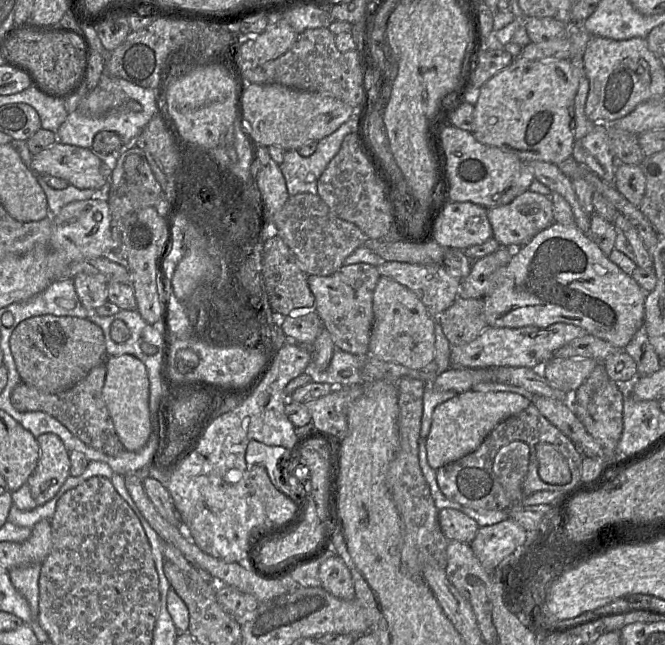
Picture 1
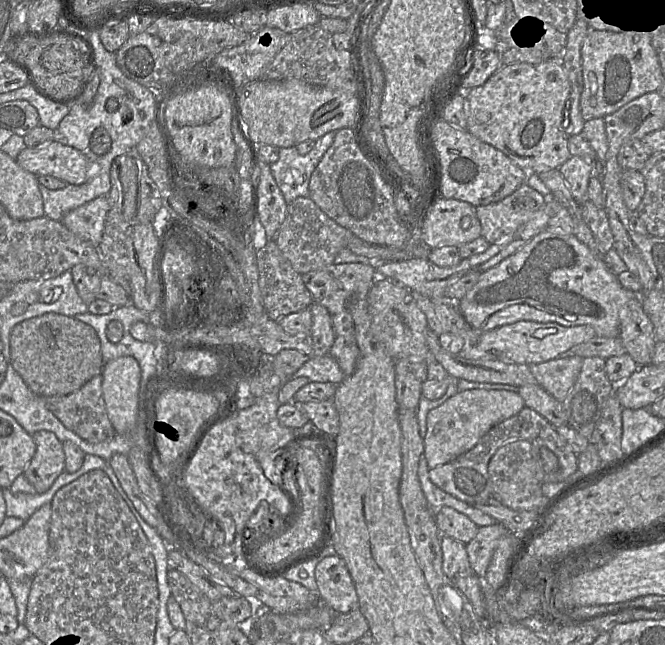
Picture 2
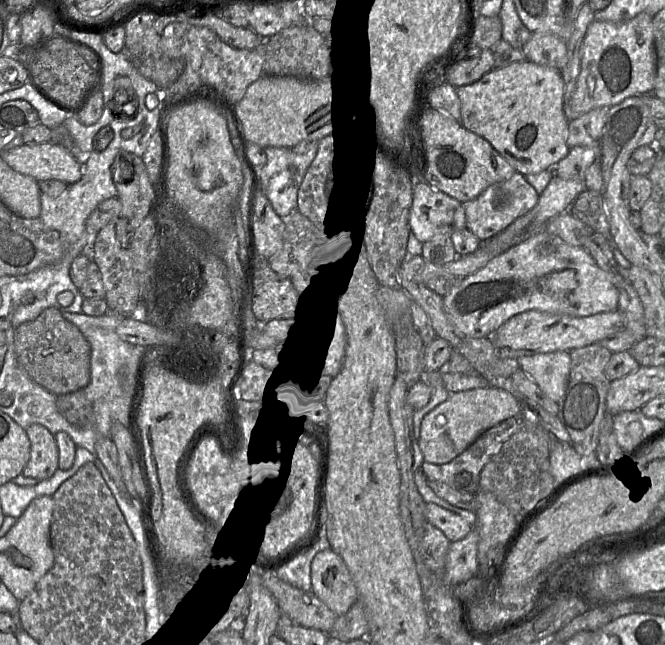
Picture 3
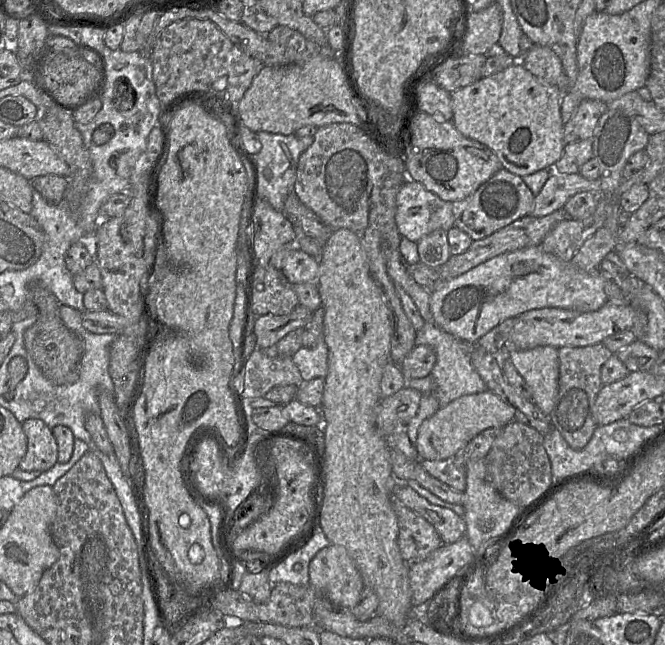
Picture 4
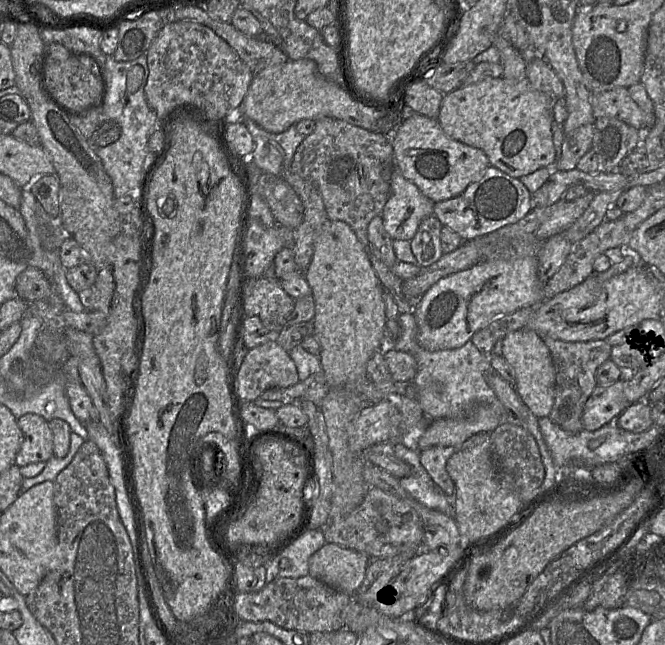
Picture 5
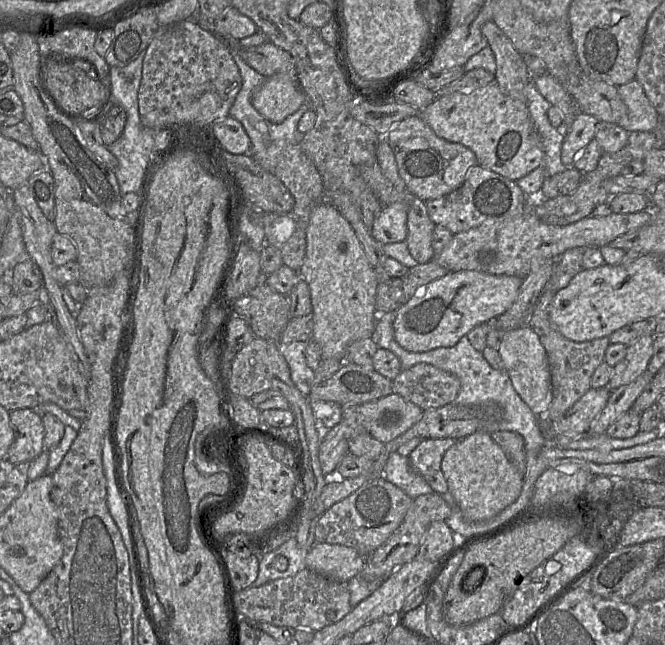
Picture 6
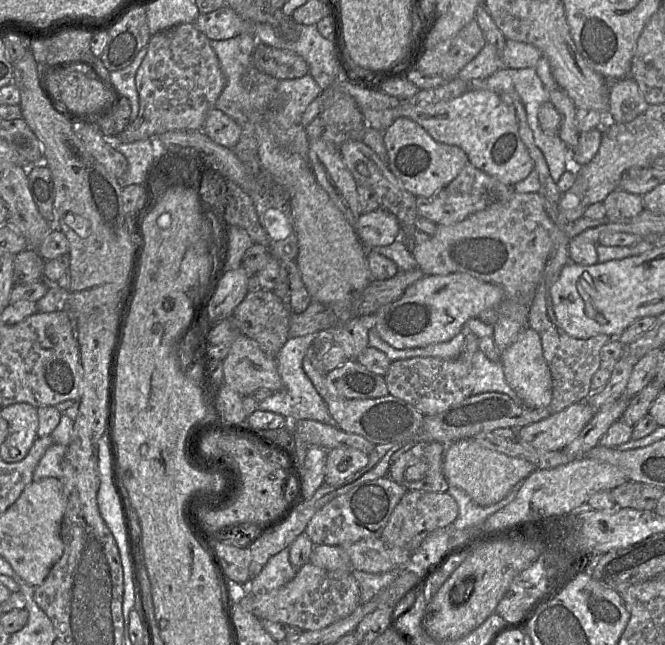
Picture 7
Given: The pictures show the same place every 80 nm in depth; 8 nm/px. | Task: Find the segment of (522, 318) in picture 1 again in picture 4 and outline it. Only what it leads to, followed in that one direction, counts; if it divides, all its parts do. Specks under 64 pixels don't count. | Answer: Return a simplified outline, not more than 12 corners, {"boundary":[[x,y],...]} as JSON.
{"boundary":[[537,245],[431,293],[436,325],[477,342],[532,309],[596,311],[605,278]]}

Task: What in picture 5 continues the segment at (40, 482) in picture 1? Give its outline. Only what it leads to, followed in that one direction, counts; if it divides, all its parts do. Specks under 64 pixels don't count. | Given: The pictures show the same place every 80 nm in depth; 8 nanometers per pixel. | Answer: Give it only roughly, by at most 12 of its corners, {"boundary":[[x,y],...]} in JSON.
{"boundary":[[37,414],[17,419],[23,443],[15,464],[24,467],[54,456],[53,433]]}

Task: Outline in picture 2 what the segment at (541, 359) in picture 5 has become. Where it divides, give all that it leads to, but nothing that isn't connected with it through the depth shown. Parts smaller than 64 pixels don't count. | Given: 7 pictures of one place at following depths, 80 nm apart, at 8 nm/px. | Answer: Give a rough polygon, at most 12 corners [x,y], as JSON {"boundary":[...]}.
{"boundary":[[583,357],[531,364],[538,384],[562,402],[575,384]]}

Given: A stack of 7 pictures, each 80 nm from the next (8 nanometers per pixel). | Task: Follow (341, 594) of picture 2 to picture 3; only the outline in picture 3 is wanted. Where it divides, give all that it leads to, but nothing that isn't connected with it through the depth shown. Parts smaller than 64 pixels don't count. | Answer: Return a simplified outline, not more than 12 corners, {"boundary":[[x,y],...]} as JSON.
{"boundary":[[332,549],[311,564],[311,591],[336,615],[358,600]]}

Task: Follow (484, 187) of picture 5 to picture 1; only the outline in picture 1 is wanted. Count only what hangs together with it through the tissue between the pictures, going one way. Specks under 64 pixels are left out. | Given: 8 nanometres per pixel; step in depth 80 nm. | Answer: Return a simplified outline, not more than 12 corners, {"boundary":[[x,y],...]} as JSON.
{"boundary":[[528,190],[487,209],[492,238],[522,247],[555,223],[551,199]]}

